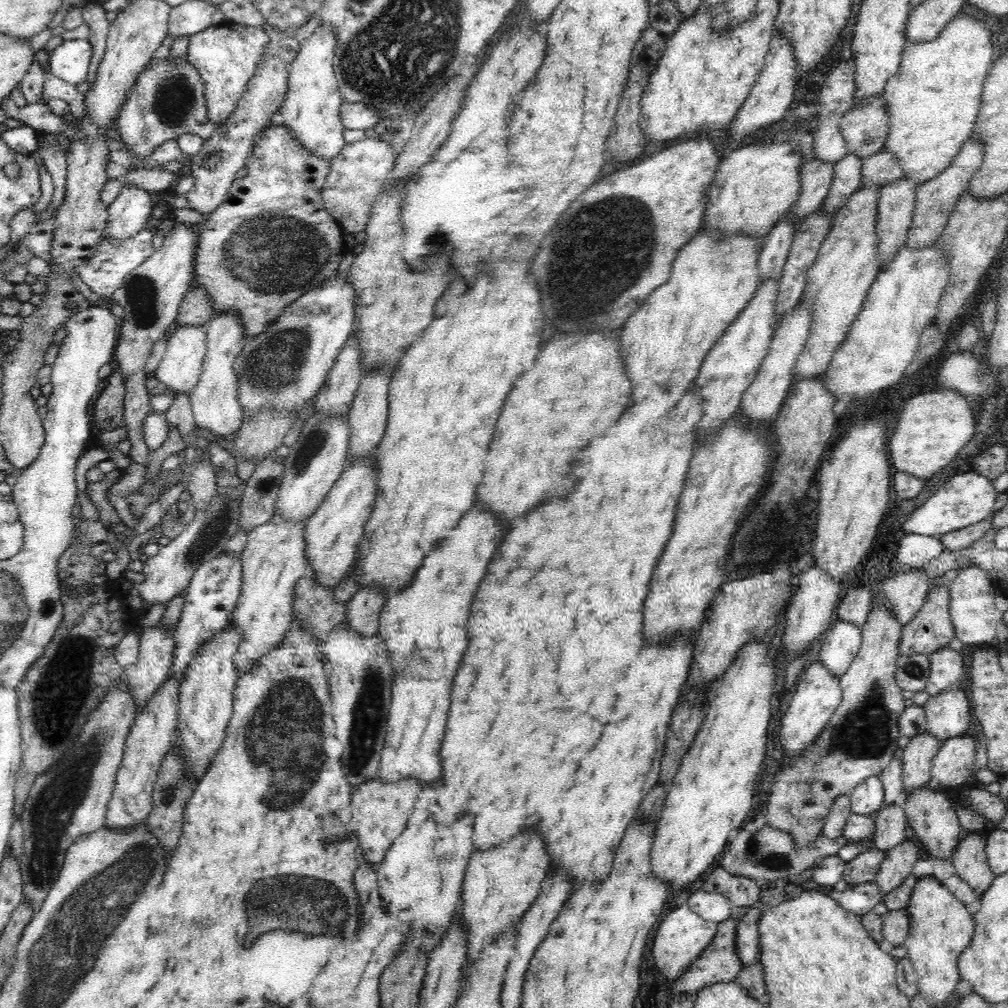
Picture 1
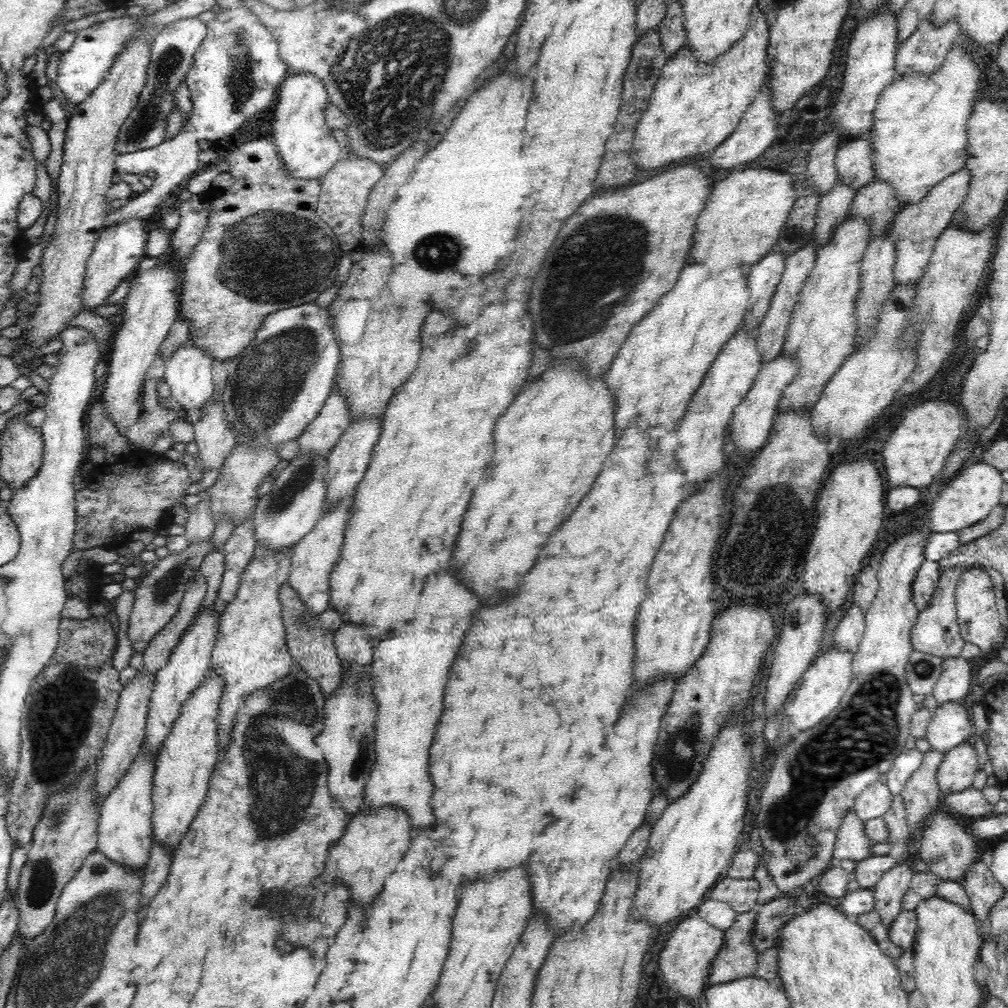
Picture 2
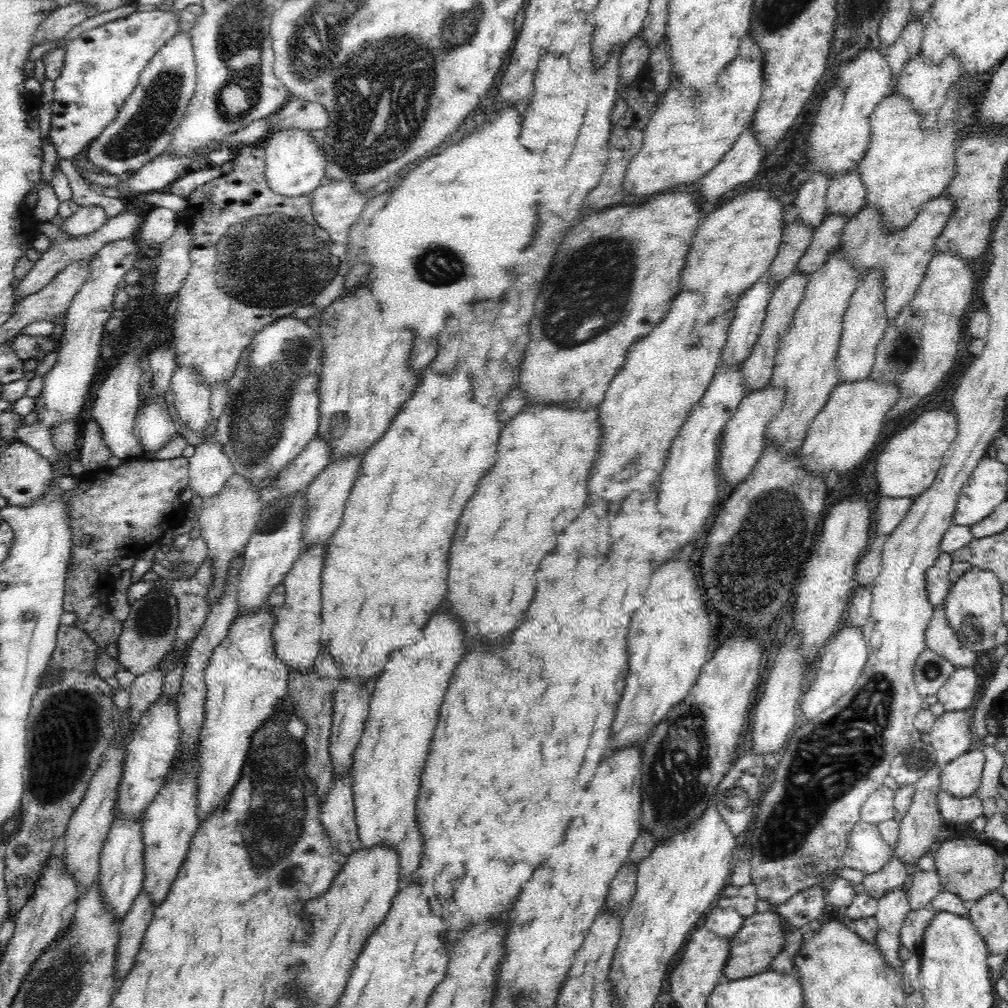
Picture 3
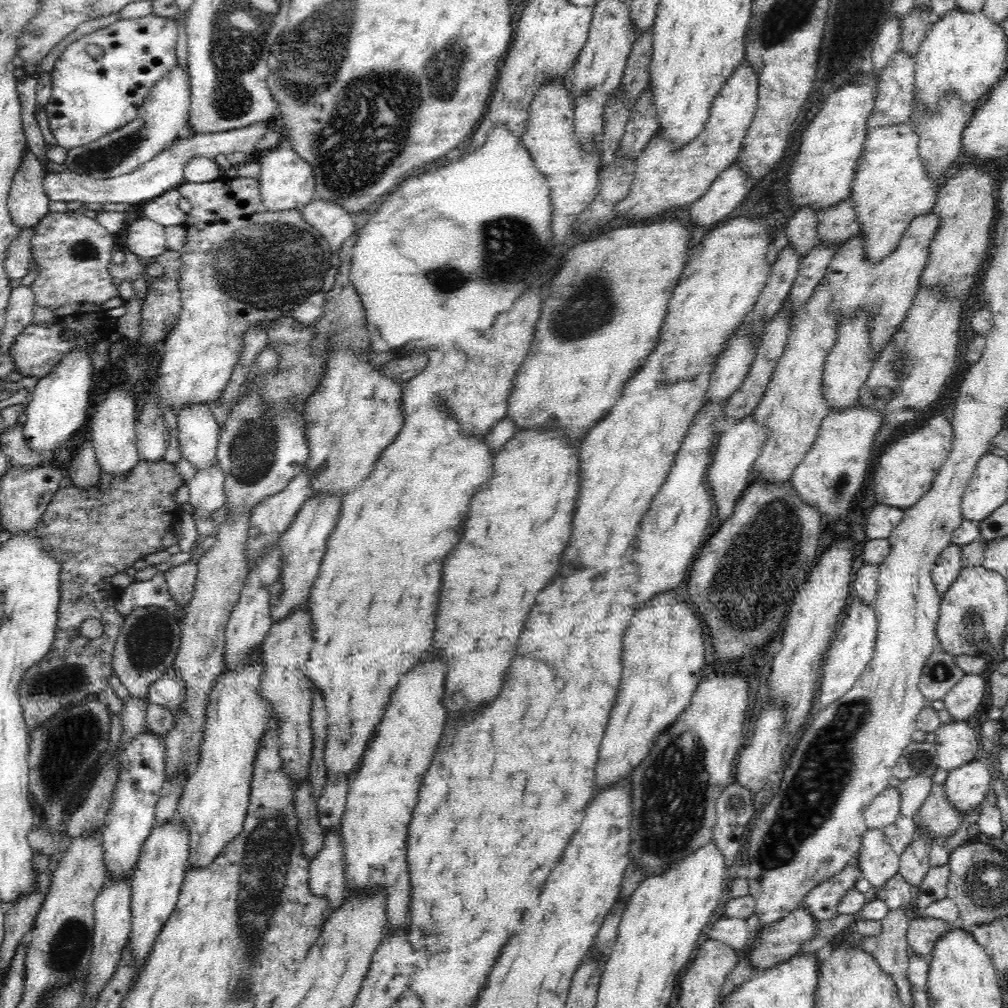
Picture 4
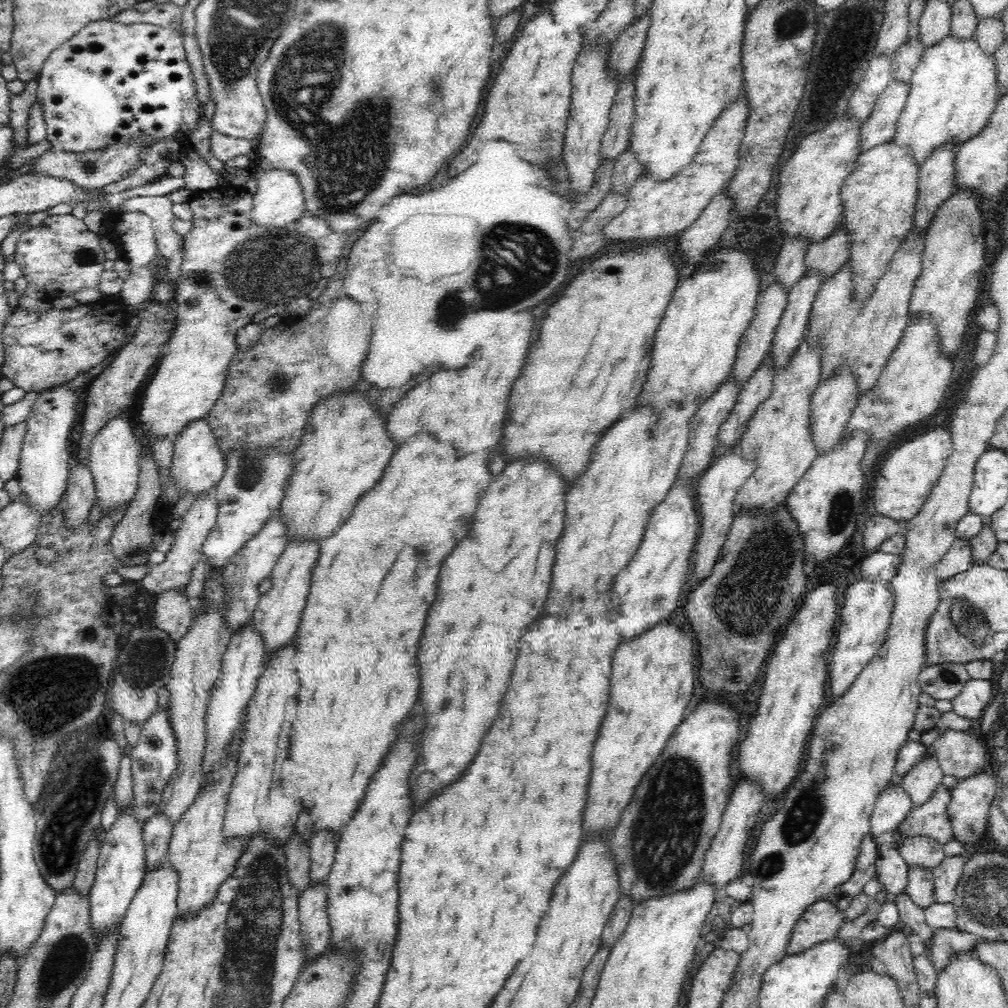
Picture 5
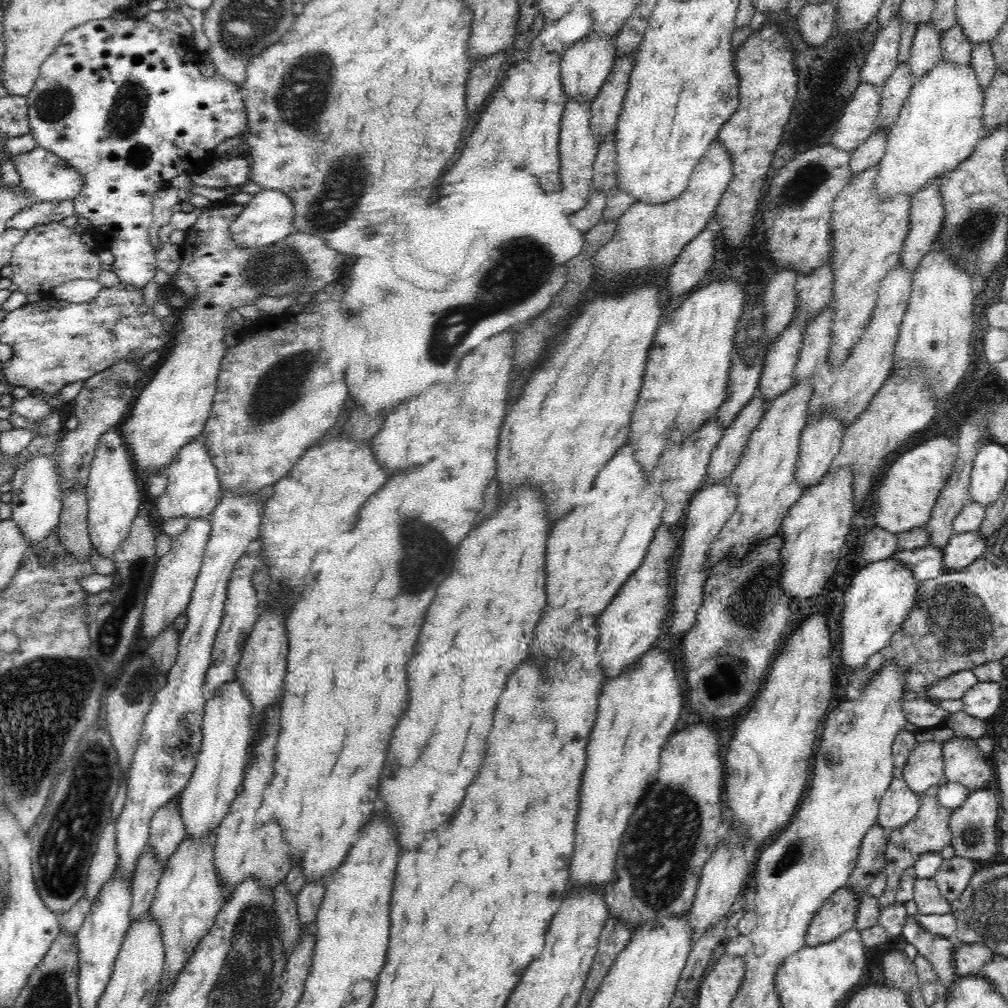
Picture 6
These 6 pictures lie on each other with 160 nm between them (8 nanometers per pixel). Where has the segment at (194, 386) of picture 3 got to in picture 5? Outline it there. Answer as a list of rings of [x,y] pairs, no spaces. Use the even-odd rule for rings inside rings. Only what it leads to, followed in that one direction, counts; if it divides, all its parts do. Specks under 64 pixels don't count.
[[[206,418],[193,422],[183,430],[182,434],[175,440],[173,446],[173,457],[171,460],[171,476],[174,476],[180,494],[204,494],[216,488],[217,482],[223,477],[225,471],[224,453],[217,448],[216,438],[213,437],[212,427]]]

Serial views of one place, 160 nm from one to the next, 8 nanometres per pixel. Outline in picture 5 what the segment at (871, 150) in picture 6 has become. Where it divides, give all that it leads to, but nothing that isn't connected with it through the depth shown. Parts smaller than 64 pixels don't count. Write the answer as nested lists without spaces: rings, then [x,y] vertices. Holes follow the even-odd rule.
[[[892,79],[884,92],[878,95],[872,114],[861,124],[860,152],[892,140],[908,94],[908,83]]]

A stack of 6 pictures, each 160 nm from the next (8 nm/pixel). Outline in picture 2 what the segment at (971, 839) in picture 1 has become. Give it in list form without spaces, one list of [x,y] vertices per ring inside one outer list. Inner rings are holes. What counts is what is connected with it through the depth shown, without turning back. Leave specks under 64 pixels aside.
[[[980,859],[966,871],[962,885],[970,897],[973,916],[980,922],[981,928],[985,927],[990,922],[993,904],[1004,894],[1004,887]]]

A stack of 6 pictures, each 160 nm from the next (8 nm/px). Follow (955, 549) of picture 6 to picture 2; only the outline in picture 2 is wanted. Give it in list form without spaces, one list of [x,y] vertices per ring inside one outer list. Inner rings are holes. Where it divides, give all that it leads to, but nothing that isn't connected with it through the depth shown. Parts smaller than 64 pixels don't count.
[[[927,558],[920,565],[920,568],[917,568],[916,578],[912,581],[912,600],[918,610],[928,608],[939,583],[941,572],[937,561]]]

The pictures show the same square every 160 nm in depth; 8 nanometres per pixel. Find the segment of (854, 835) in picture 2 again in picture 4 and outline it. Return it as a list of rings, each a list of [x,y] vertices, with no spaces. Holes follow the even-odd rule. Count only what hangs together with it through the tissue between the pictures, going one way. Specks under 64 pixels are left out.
[[[868,829],[863,834],[855,862],[859,864],[862,877],[875,888],[884,886],[899,872],[899,854],[894,852],[883,830]]]

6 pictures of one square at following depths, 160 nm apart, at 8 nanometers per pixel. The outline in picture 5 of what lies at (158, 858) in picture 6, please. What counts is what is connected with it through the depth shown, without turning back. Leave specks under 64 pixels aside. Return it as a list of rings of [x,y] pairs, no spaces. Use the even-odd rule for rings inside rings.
[[[222,572],[212,574],[212,580],[205,582],[204,593],[210,597],[210,606],[192,622],[184,638],[177,644],[170,680],[166,688],[170,691],[170,711],[176,737],[178,737],[178,755],[180,755],[179,772],[167,782],[166,788],[160,795],[157,814],[164,816],[169,824],[176,826],[182,816],[195,801],[201,786],[202,768],[201,755],[204,754],[205,744],[205,708],[209,702],[209,691],[213,682],[220,676],[223,655],[231,636],[227,632],[225,622],[221,620],[220,604],[224,591]]]

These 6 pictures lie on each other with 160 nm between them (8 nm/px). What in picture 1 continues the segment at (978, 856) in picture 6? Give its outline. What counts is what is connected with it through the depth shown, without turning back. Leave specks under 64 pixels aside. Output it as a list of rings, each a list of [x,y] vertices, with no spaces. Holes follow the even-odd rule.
[[[969,733],[941,743],[931,762],[932,785],[960,787],[968,778],[975,776],[974,740],[973,733]]]

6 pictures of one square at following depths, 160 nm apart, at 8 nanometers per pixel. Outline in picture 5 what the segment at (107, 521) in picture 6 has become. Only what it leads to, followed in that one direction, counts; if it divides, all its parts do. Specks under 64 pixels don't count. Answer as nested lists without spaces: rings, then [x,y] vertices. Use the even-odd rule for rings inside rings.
[[[130,415],[114,417],[103,429],[99,430],[99,436],[91,443],[89,454],[89,470],[93,476],[93,484],[96,485],[96,496],[100,500],[100,506],[104,512],[108,510],[120,510],[120,506],[128,504],[136,494],[139,474],[141,471],[141,452],[139,439],[132,429]]]

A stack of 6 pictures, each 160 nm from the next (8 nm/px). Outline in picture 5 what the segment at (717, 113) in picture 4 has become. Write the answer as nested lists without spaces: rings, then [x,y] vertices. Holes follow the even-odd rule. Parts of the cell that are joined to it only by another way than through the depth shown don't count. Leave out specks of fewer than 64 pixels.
[[[742,94],[738,101],[720,113],[700,143],[693,162],[682,173],[673,180],[661,182],[660,185],[648,175],[643,174],[638,178],[629,192],[626,208],[606,226],[604,240],[608,238],[608,242],[614,242],[614,244],[670,240],[676,234],[682,234],[684,230],[691,229],[706,205],[712,198],[725,192],[732,176],[736,173],[740,162],[738,152],[745,130],[746,115],[747,102]]]

